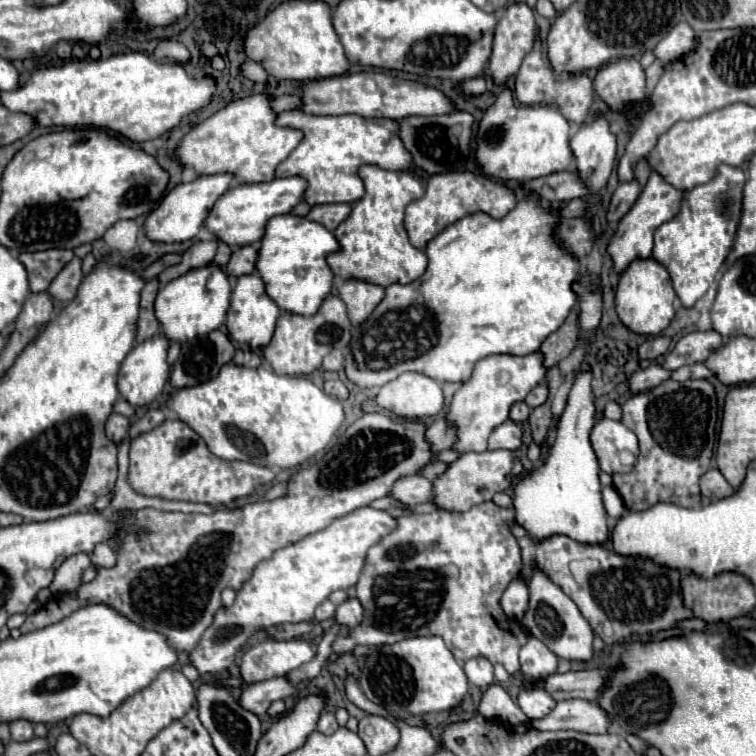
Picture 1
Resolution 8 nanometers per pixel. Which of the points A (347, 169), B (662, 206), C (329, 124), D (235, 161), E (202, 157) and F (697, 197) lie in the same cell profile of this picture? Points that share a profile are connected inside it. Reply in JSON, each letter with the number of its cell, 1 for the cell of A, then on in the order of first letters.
{"A":1,"B":2,"C":1,"D":3,"E":3,"F":4}

